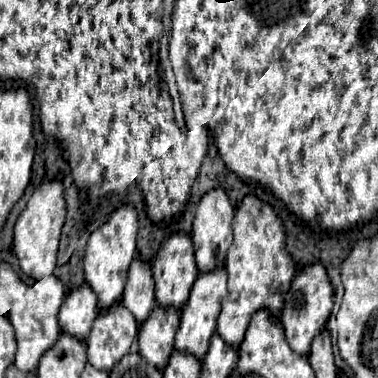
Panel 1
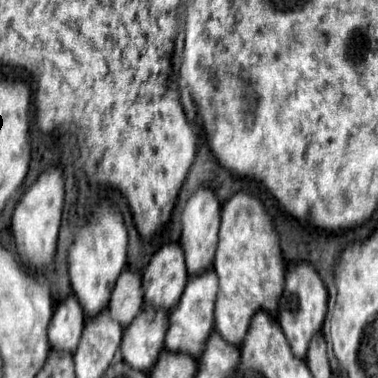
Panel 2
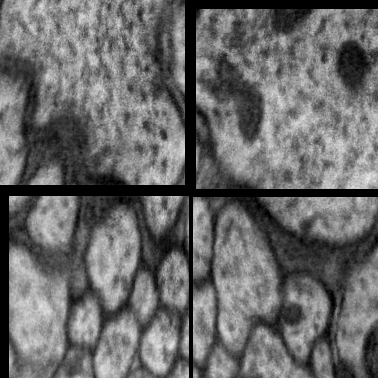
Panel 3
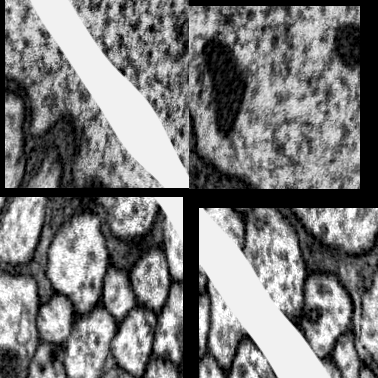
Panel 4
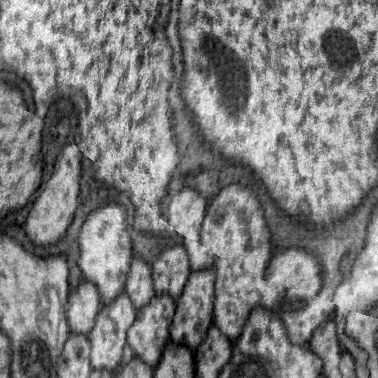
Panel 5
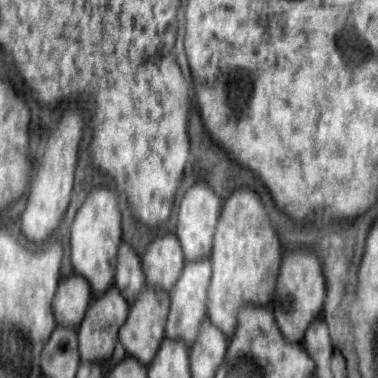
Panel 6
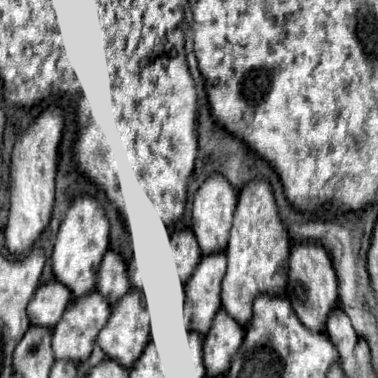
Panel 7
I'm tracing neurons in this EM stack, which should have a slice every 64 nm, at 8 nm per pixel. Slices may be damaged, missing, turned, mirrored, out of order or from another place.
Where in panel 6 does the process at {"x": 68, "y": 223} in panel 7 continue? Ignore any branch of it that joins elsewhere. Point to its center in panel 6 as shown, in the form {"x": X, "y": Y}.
{"x": 96, "y": 232}

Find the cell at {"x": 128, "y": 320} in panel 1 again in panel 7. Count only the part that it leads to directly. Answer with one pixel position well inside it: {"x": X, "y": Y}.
{"x": 75, "y": 331}

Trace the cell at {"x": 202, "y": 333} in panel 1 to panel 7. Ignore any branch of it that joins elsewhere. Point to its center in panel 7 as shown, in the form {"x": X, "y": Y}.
{"x": 203, "y": 294}

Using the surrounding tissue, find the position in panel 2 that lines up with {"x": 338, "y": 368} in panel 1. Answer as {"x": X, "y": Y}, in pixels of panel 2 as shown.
{"x": 335, "y": 376}

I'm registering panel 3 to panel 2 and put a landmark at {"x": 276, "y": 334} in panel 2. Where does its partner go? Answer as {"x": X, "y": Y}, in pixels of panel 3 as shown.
{"x": 277, "y": 346}

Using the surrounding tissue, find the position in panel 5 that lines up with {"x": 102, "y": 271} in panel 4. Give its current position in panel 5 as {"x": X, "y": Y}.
{"x": 128, "y": 265}

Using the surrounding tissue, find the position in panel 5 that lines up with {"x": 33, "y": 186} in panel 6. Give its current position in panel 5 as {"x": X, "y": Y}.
{"x": 40, "y": 191}

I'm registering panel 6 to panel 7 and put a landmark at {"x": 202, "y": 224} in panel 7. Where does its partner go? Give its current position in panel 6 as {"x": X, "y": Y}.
{"x": 186, "y": 228}

